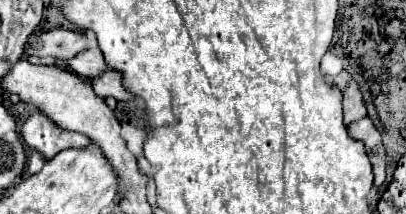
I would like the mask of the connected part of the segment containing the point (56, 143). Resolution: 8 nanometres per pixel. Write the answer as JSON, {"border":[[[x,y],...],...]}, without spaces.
{"border":[[[34,111],[28,117],[28,121],[20,129],[20,137],[26,143],[26,147],[36,149],[38,153],[44,155],[44,159],[52,159],[58,151],[84,149],[92,143],[92,141],[88,141],[86,135],[74,133],[74,131],[64,131],[64,129],[56,127],[40,111]]]}

